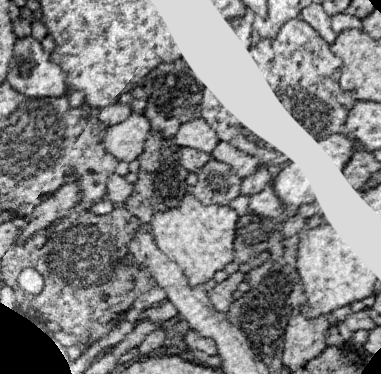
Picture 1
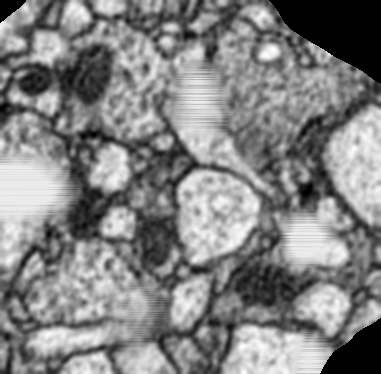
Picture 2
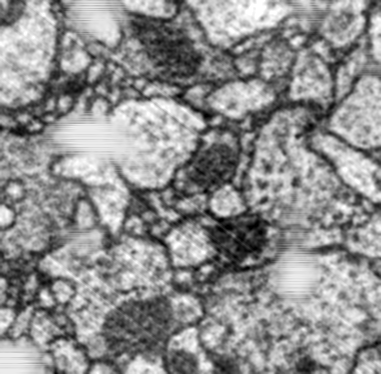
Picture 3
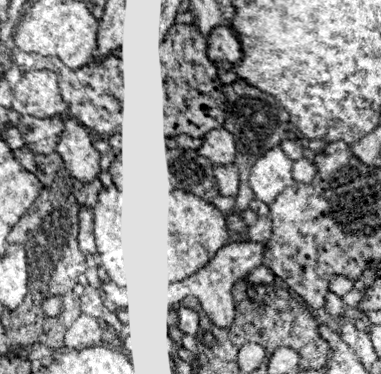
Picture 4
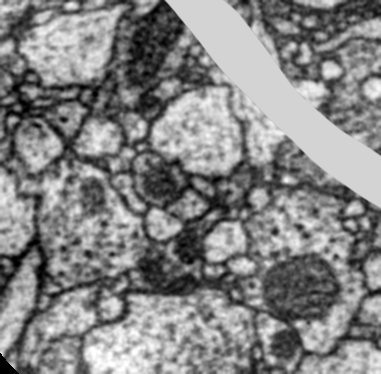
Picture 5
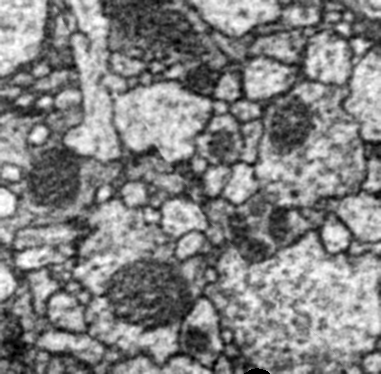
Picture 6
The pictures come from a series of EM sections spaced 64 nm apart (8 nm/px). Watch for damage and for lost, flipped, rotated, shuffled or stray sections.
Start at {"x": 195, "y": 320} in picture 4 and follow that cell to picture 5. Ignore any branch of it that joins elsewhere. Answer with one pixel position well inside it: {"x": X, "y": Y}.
{"x": 307, "y": 52}

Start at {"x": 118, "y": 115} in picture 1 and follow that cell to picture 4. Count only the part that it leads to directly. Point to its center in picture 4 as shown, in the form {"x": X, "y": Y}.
{"x": 304, "y": 171}

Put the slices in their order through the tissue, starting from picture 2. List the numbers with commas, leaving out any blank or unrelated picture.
2, 3, 4, 5, 6, 1

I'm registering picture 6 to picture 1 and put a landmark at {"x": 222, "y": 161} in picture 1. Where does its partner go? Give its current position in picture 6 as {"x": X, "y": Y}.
{"x": 238, "y": 146}

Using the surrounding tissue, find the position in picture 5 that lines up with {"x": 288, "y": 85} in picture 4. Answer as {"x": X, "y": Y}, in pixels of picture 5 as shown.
{"x": 169, "y": 311}

